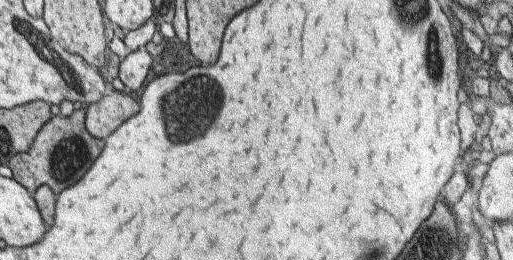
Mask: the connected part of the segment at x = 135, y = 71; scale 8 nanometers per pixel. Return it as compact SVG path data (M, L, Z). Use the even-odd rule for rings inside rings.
M140 48L135 52L127 54L125 59L120 62L119 78L126 86L126 90L132 95L135 94L142 86L149 70L151 70L153 56L145 48Z

